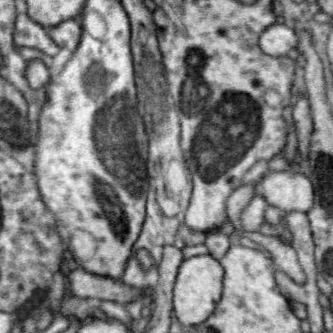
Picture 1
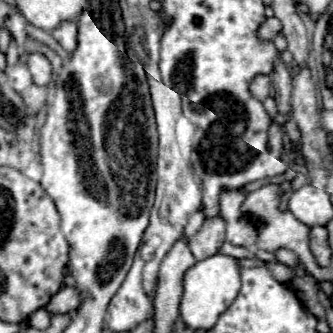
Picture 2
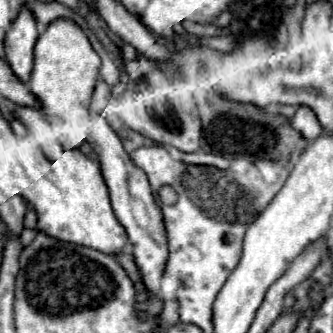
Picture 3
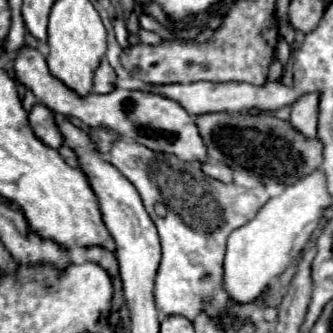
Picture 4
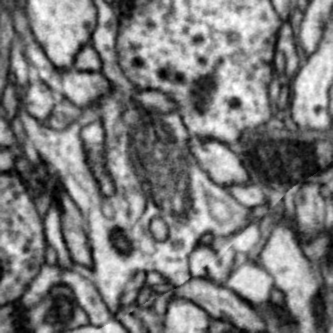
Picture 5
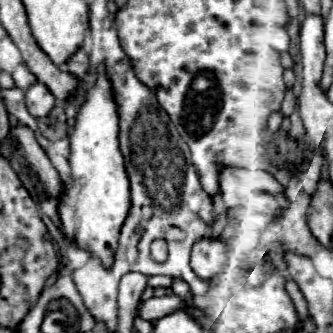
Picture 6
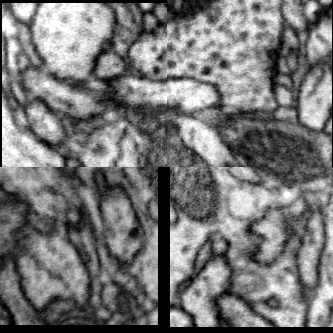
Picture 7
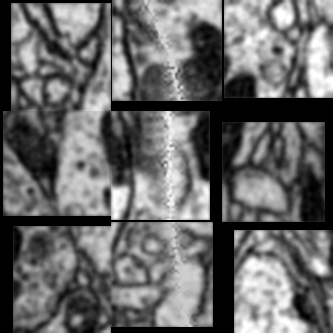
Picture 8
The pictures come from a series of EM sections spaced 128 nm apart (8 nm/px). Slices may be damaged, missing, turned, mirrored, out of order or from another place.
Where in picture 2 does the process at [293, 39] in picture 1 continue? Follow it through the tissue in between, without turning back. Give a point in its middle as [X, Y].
[270, 29]

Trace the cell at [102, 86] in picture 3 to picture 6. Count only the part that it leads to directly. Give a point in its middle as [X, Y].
[78, 66]

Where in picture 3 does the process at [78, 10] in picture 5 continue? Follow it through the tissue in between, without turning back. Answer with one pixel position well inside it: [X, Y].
[67, 68]

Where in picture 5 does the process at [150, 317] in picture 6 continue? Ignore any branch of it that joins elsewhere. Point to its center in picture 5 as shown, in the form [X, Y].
[220, 303]

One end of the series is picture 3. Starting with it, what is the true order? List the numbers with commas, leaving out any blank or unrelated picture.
3, 4, 7, 5, 6, 8, 1, 2

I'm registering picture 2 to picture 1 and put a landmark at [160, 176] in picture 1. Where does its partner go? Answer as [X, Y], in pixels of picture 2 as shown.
[169, 181]

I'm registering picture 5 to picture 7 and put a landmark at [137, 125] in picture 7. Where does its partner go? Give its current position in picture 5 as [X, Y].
[123, 129]

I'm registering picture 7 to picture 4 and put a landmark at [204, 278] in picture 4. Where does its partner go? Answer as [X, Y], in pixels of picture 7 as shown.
[201, 274]

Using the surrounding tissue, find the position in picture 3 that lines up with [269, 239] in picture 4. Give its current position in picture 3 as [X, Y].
[279, 228]

